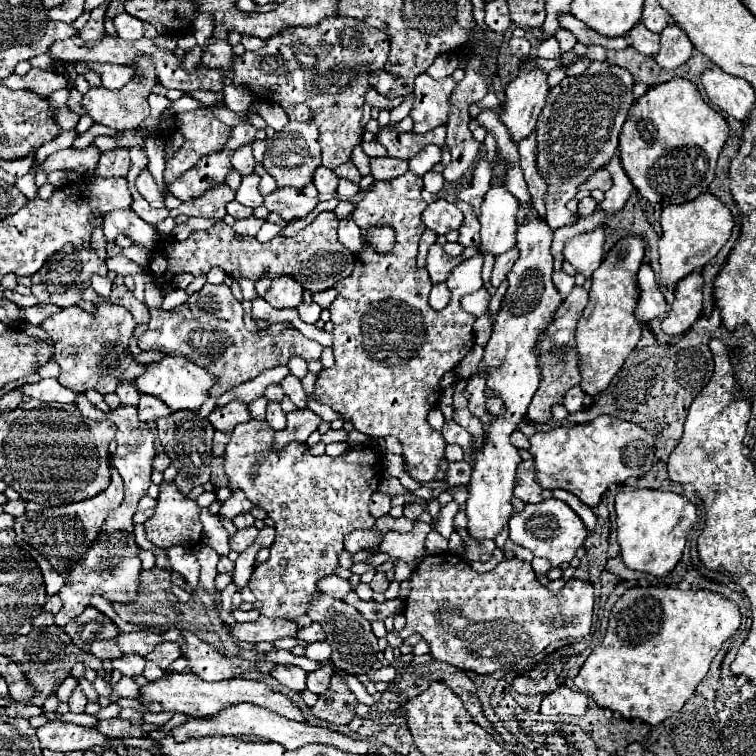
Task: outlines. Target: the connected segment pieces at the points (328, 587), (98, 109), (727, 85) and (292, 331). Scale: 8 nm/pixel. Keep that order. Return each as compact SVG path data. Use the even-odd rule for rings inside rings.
M336 574L322 578L322 580L318 582L318 588L324 590L324 594L330 594L330 596L340 598L340 600L346 598L346 594L352 590L352 588L350 588L350 582L344 580L344 578L340 578L340 576L336 576Z
M148 56L138 58L136 62L128 64L132 70L138 72L138 76L132 78L132 82L128 82L124 88L120 90L108 90L104 86L98 88L90 88L84 98L82 98L82 106L86 108L86 112L92 116L94 122L110 126L114 130L126 130L126 128L138 128L148 116L150 116L150 106L148 106L148 96L152 94L154 86L158 86L158 78L156 78L156 70L152 70L152 62Z
M712 66L704 70L702 86L710 102L716 104L722 112L734 116L740 122L748 120L748 114L754 106L754 90L746 80L730 76L718 66Z
M204 284L202 290L188 296L188 300L174 310L150 310L152 318L148 330L138 338L142 350L160 350L164 354L176 354L204 366L208 372L218 376L210 394L214 398L232 390L234 386L256 378L260 372L286 364L290 356L302 356L304 360L320 358L322 346L306 338L296 328L286 328L278 334L248 332L244 326L244 308L234 298L230 286L226 284Z

